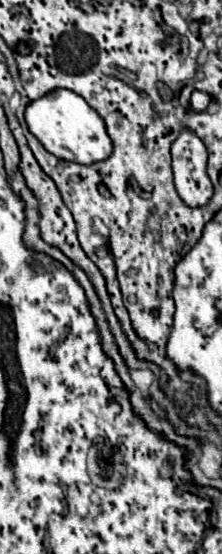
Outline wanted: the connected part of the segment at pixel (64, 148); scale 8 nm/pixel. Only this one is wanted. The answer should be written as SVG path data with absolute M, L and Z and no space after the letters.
M57 89L56 96L46 94L38 100L32 100L26 106L24 112L26 124L30 132L38 138L38 142L54 156L68 160L68 162L78 162L78 164L94 164L100 160L106 160L112 152L112 142L106 134L104 120L98 116L94 108L86 104L82 96L68 89Z

